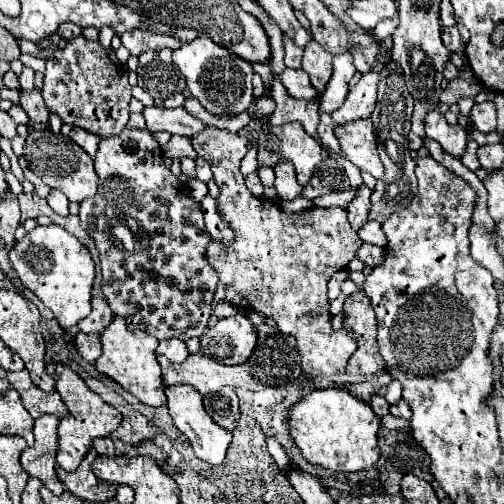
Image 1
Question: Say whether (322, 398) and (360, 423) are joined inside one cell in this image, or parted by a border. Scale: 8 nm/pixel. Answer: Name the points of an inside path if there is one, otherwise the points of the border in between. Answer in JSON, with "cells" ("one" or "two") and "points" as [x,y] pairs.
{"cells":"one","points":[[336,414]]}

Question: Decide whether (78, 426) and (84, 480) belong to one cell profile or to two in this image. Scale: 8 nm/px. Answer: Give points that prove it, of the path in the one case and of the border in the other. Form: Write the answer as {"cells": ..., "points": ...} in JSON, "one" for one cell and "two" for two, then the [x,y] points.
{"cells":"two","points":[[56,466],[68,472],[74,471],[88,453],[88,450],[92,448]]}

